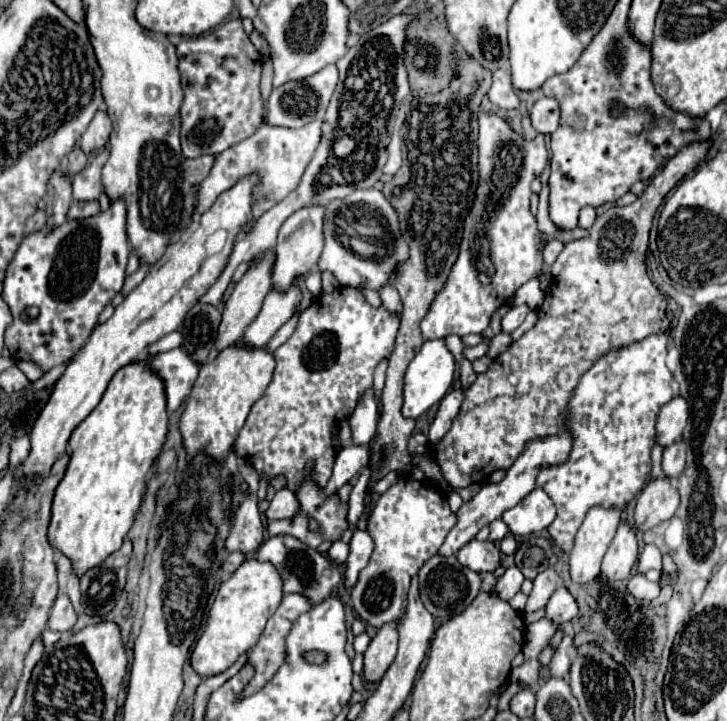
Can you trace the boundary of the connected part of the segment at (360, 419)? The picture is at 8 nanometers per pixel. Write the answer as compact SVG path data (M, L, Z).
M372 389L366 391L358 407L354 409L350 417L350 429L352 429L352 443L354 445L368 445L374 439L378 421L378 405L374 401Z

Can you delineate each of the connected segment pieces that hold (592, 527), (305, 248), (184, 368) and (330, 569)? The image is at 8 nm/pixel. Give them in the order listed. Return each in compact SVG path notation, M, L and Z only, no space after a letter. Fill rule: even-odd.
M592 507L576 533L570 551L570 575L576 583L588 583L598 577L602 557L620 523L618 507Z
M312 205L312 207L302 207L294 215L290 215L284 225L280 227L278 233L278 243L276 243L276 263L272 269L272 283L274 289L288 289L296 277L310 273L324 247L324 211L326 207Z
M176 347L172 351L158 353L152 361L152 369L164 379L168 413L174 413L188 399L196 383L198 365L188 357L182 347Z
M288 535L270 537L268 541L264 541L262 547L258 549L256 557L258 557L258 561L268 561L278 569L278 573L282 575L282 581L284 581L284 593L286 595L288 593L300 593L304 597L310 597L312 605L318 605L324 599L336 595L338 587L342 583L340 569L332 561L328 563L326 555L318 553L316 549L308 549L308 545L304 545L302 541L288 537Z

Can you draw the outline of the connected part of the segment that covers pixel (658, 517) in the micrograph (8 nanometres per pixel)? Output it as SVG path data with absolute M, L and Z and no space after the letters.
M666 475L654 477L644 485L640 495L636 497L634 525L640 531L652 529L660 521L670 519L676 513L678 503L680 503L680 497L672 479L668 479Z

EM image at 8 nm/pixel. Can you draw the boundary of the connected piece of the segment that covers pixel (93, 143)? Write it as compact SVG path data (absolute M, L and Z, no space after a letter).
M98 111L94 115L94 119L90 121L88 129L84 131L84 135L80 139L80 147L86 153L98 151L98 149L102 149L108 143L110 133L112 133L112 121L108 119L108 113L106 111Z

